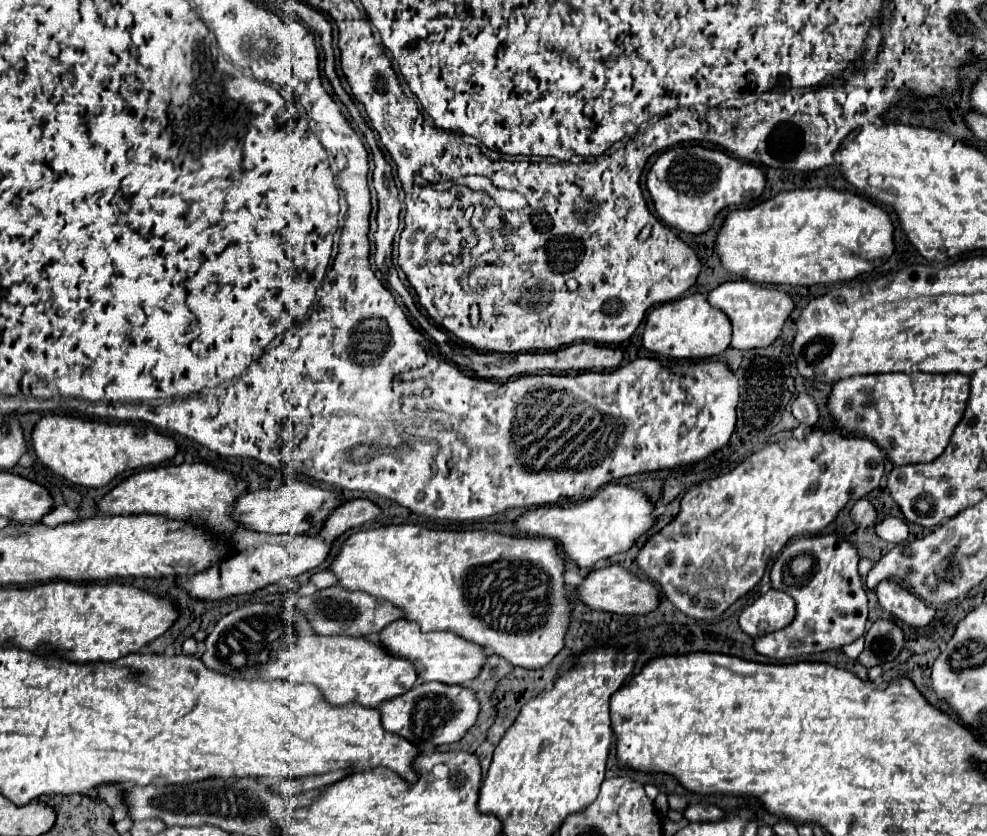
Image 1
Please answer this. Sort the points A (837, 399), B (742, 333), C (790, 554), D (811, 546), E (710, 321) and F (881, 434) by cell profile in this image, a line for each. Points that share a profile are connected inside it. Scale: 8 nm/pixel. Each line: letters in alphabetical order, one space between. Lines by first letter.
A F
B
C D
E

